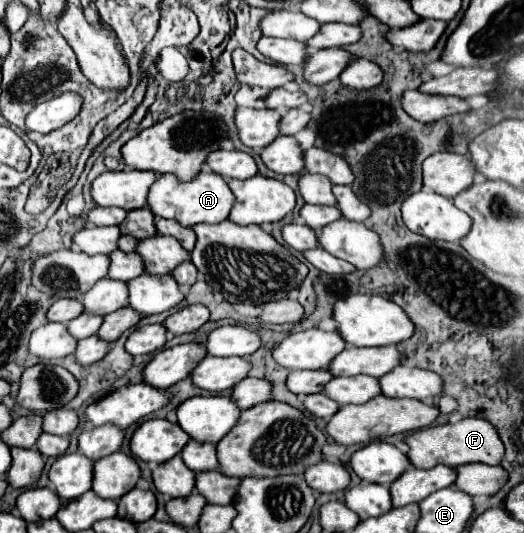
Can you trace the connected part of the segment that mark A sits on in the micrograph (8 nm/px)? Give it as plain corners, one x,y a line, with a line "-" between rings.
206,170
200,172
192,182
180,182
172,174
160,174
148,194
148,206
154,212
154,216
174,218
182,226
194,226
198,222
222,222
228,218
232,204
234,204
234,196
226,180

